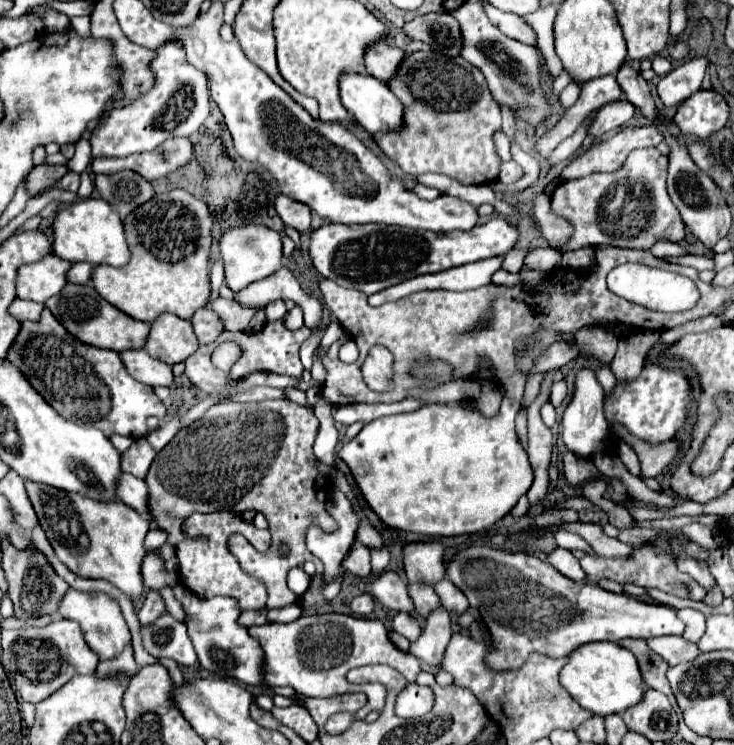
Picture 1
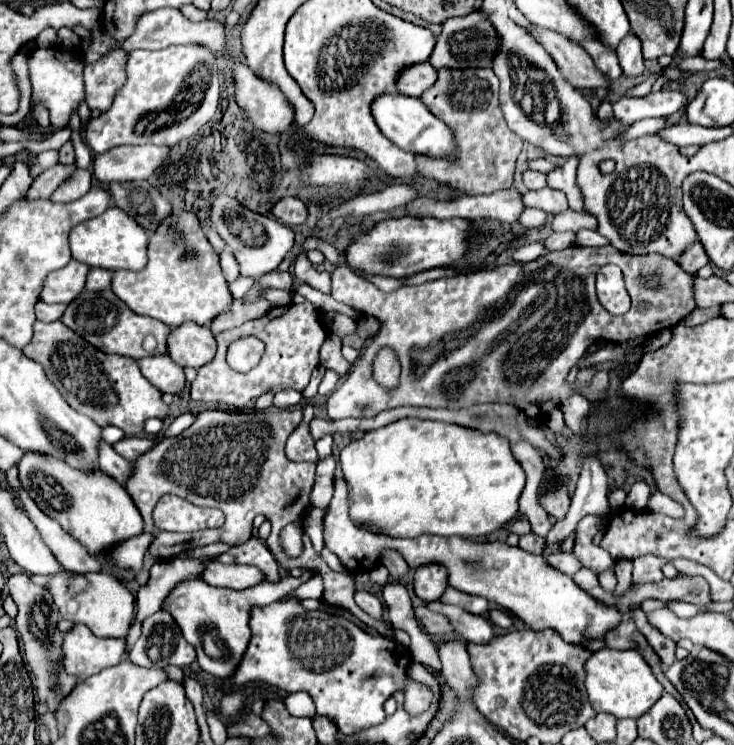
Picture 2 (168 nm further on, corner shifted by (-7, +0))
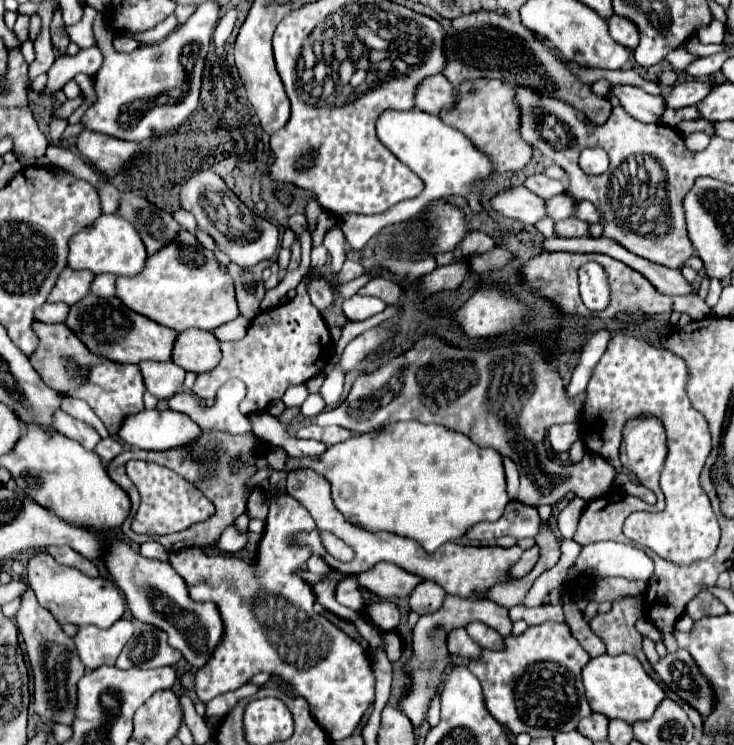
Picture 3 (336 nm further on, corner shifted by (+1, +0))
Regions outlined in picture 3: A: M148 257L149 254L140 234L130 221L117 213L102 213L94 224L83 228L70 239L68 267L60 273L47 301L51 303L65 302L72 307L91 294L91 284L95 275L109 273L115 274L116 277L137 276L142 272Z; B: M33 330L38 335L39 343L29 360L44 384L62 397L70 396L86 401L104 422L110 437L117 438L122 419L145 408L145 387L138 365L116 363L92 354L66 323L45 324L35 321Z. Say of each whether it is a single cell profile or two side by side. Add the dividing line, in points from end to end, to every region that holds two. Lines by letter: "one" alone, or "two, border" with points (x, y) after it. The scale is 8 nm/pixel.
A: two, border (68, 267), (86, 269), (94, 275)
B: one

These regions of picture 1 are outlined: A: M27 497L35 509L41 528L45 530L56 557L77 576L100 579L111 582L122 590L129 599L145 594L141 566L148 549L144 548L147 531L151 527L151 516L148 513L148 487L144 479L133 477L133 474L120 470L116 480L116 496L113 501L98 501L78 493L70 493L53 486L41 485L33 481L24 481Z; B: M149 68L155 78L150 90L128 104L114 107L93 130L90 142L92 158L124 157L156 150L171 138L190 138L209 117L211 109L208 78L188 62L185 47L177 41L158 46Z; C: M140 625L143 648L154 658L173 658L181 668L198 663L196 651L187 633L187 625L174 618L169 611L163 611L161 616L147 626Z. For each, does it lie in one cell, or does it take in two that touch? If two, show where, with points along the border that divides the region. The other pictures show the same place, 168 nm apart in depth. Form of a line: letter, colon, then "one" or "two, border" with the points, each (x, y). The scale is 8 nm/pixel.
A: two, border (117, 499), (121, 499), (131, 508), (146, 515)
B: one
C: one

